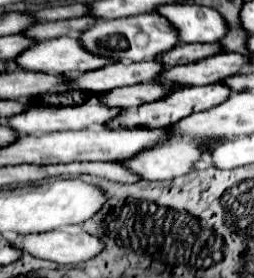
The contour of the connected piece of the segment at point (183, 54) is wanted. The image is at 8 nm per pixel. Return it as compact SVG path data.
M179 44L173 50L159 56L157 60L161 60L167 66L179 66L179 64L191 64L221 52L223 52L221 44Z

